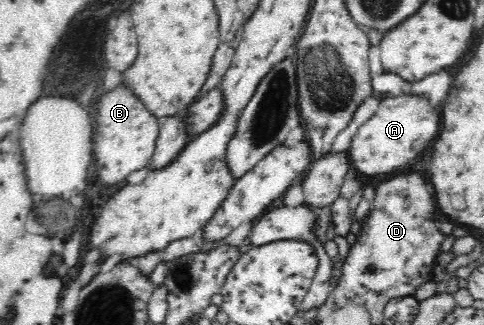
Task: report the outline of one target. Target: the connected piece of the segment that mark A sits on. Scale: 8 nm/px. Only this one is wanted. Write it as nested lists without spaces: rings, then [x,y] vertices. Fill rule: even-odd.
[[[407,94],[397,97],[385,96],[379,104],[377,113],[365,122],[352,137],[348,155],[352,167],[365,175],[395,173],[401,165],[407,165],[413,157],[423,153],[429,143],[439,135],[437,121],[441,119],[429,99],[422,95]]]

